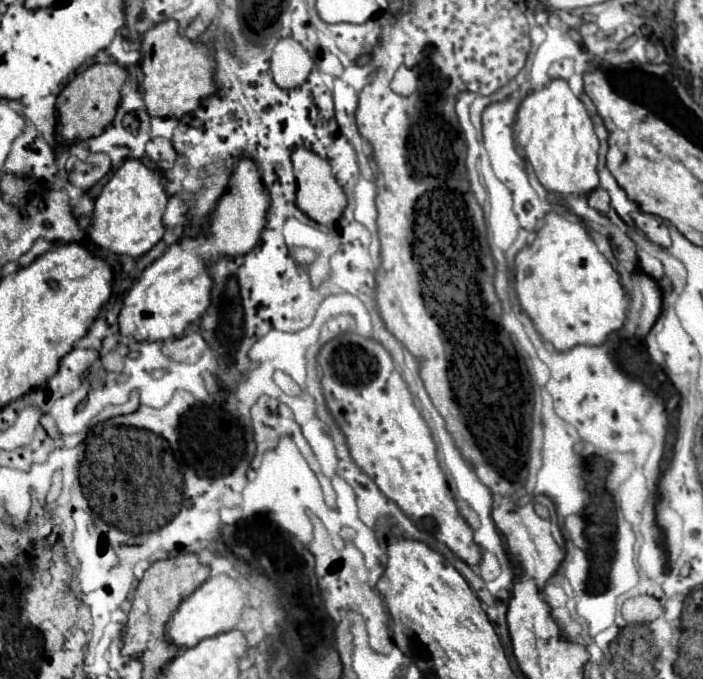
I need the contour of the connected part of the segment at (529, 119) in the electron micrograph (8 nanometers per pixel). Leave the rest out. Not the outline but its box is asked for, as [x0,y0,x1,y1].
[513,80,599,196]

